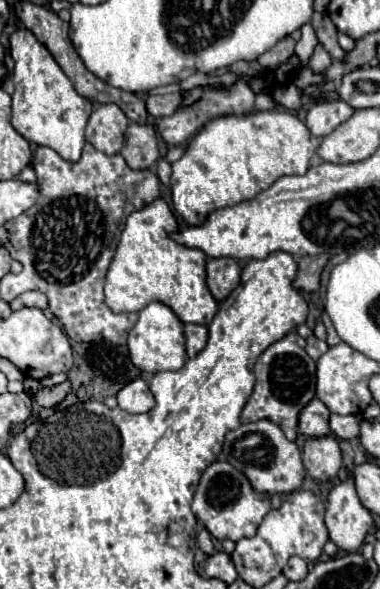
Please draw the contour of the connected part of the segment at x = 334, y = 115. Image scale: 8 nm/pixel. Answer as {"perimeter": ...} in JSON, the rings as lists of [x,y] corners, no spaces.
{"perimeter":[[[336,99],[336,101],[322,101],[316,103],[308,115],[306,115],[306,127],[310,129],[312,135],[316,137],[326,137],[332,133],[340,123],[350,119],[354,113],[354,107],[350,107],[346,101]]]}

